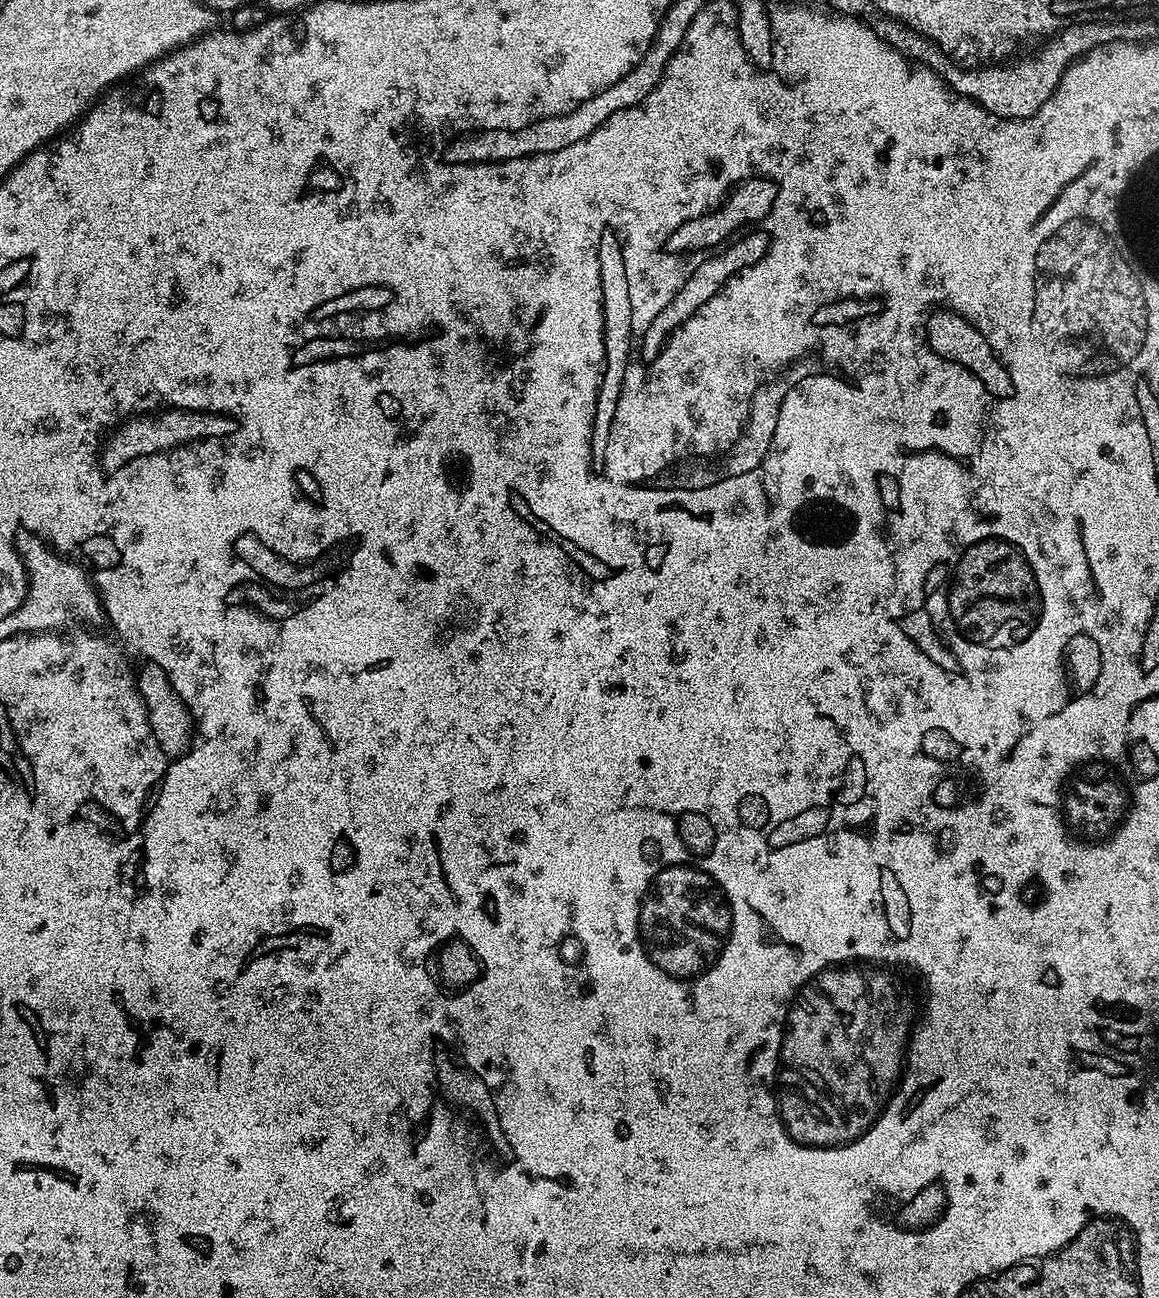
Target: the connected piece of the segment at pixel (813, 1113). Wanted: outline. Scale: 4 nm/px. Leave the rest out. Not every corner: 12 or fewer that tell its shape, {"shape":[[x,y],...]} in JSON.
{"shape":[[829,966],[796,994],[778,1107],[834,1148],[880,1118],[918,1008],[895,971]]}

